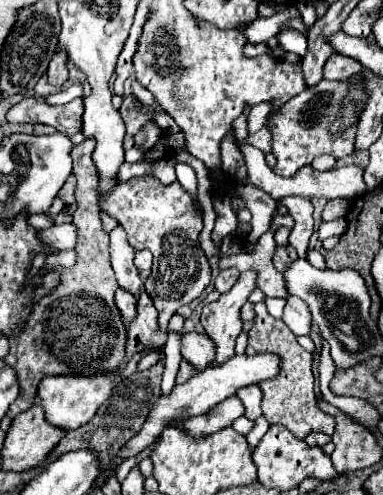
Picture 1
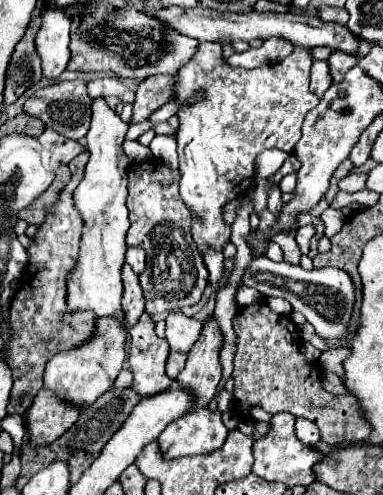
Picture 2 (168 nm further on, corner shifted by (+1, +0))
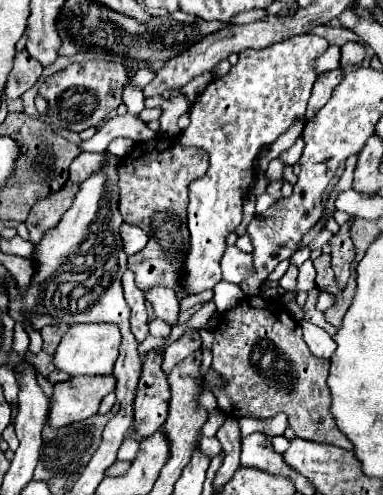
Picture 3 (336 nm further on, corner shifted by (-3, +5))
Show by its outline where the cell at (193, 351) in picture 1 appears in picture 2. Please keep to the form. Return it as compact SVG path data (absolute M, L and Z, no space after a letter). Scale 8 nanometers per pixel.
M172 311L166 319L166 341L172 351L186 355L192 349L192 345L198 341L200 331L202 323L192 317L186 317L184 313Z

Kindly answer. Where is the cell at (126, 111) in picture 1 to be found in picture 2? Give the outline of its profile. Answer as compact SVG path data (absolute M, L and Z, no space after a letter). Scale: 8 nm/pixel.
M156 75L140 81L136 99L134 99L134 111L132 111L132 123L146 121L156 109L168 103L168 85L172 85L172 75Z

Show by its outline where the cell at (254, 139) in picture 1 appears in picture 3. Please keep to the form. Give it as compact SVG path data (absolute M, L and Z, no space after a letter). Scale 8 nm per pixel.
M302 34L302 36L294 36L292 40L286 40L286 42L280 42L280 44L272 44L264 50L244 50L238 54L238 64L230 68L230 72L222 78L214 78L208 88L194 100L192 108L190 108L190 126L180 134L180 144L186 144L186 146L196 146L196 148L202 148L208 152L210 156L210 166L208 166L208 172L204 178L198 178L190 184L190 206L188 206L188 230L190 230L190 248L188 248L188 254L182 262L182 278L180 278L180 294L178 298L182 296L190 296L190 294L198 294L198 292L204 292L208 288L214 288L220 280L222 280L222 270L220 270L220 258L226 250L226 236L236 230L236 226L242 222L242 198L246 196L252 180L254 180L254 158L256 154L260 152L262 146L266 144L272 144L280 134L284 134L296 118L304 118L304 108L306 108L306 102L310 98L310 92L312 92L312 86L316 82L316 74L314 74L314 60L328 48L328 40L316 36L316 34Z

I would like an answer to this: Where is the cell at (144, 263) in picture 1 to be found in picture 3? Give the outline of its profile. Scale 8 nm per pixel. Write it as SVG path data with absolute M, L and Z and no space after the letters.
M126 222L120 226L120 236L122 236L122 242L124 242L124 252L126 254L140 252L148 242L148 234L144 230L138 230L136 226L126 224Z

